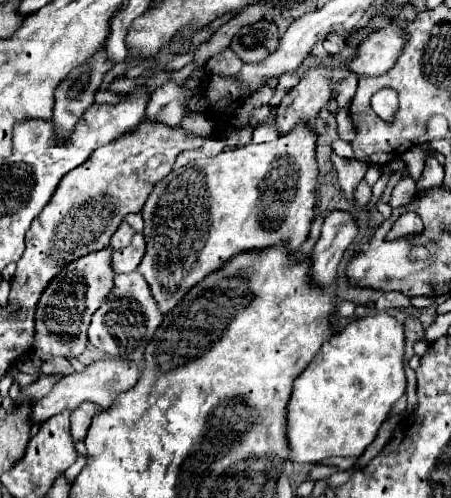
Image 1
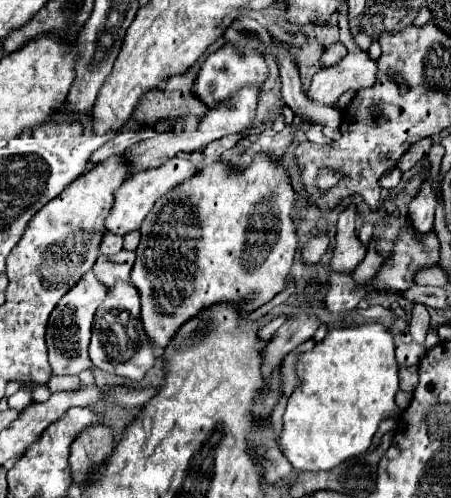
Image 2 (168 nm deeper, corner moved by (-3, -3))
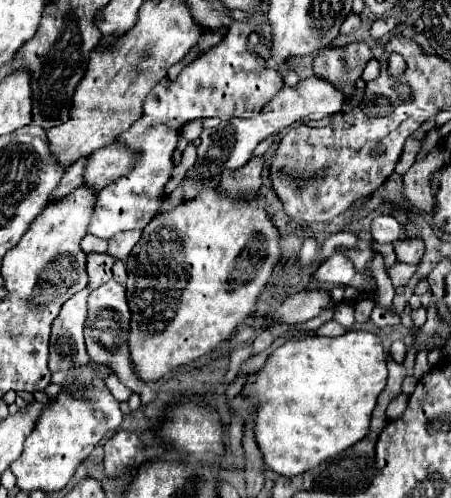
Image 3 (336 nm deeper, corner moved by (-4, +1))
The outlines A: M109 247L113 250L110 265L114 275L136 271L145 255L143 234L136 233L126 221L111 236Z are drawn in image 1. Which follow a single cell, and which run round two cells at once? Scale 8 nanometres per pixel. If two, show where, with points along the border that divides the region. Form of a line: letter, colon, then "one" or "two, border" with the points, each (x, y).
A: two, border (136, 233), (127, 245), (113, 251)

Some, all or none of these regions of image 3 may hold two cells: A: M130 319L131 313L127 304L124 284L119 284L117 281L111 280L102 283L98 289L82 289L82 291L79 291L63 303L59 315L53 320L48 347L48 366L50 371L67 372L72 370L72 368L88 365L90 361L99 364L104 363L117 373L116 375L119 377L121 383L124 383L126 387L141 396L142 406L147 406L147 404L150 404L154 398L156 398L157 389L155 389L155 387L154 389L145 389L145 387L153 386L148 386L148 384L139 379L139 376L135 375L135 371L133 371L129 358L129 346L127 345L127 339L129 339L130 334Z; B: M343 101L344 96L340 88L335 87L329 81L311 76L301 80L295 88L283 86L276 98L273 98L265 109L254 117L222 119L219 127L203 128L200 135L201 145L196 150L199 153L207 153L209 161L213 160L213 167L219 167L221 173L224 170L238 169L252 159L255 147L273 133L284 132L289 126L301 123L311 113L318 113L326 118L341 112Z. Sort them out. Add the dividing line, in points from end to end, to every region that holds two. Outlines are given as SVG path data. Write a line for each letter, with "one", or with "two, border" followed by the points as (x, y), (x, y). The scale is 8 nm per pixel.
A: two, border (91, 290), (86, 298), (87, 312), (83, 324), (83, 341), (90, 360)
B: one

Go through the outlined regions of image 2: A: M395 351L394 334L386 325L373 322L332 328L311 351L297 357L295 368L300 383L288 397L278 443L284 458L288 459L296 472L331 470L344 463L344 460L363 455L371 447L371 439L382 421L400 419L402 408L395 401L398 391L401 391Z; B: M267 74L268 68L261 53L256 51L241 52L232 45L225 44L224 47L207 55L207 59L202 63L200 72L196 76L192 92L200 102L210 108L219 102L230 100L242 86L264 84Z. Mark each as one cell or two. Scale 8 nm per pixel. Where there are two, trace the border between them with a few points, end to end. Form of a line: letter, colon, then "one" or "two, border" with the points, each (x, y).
A: one
B: one

